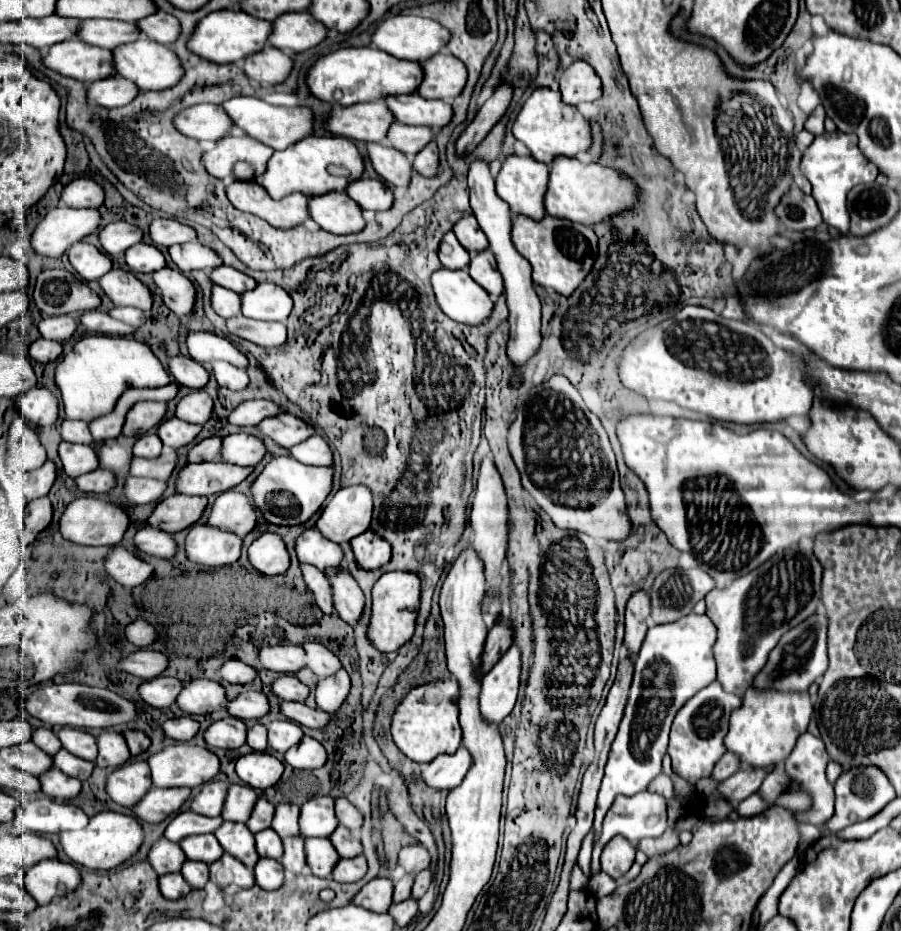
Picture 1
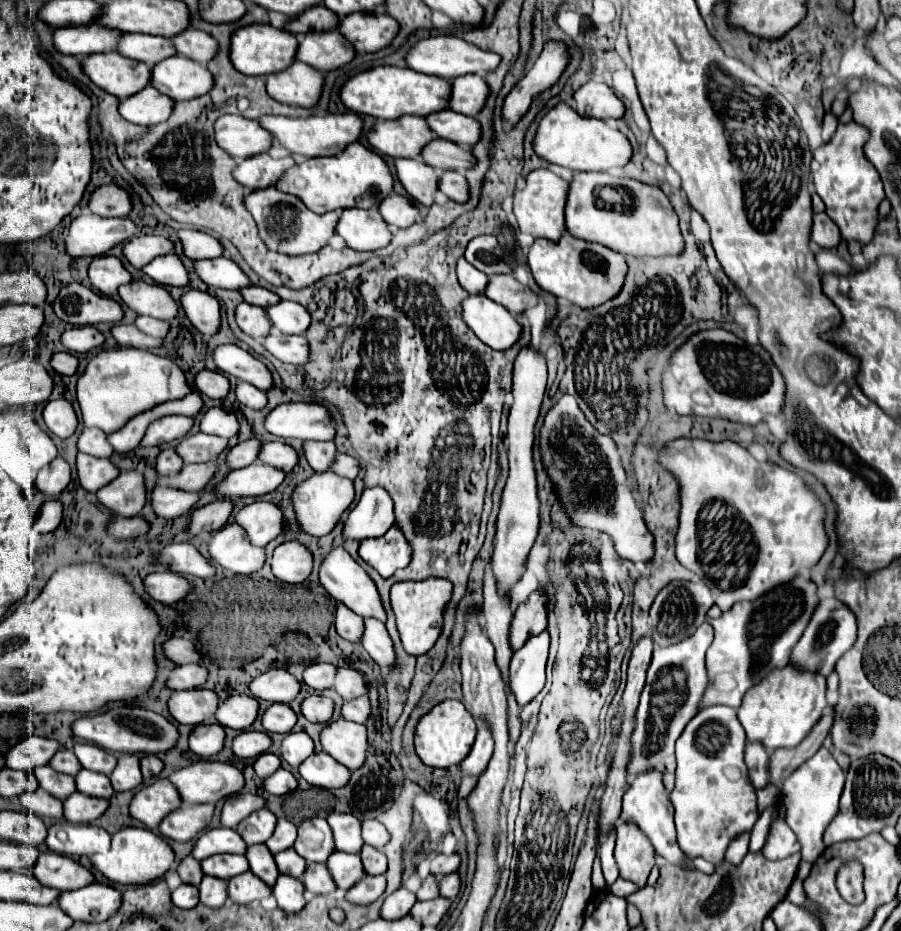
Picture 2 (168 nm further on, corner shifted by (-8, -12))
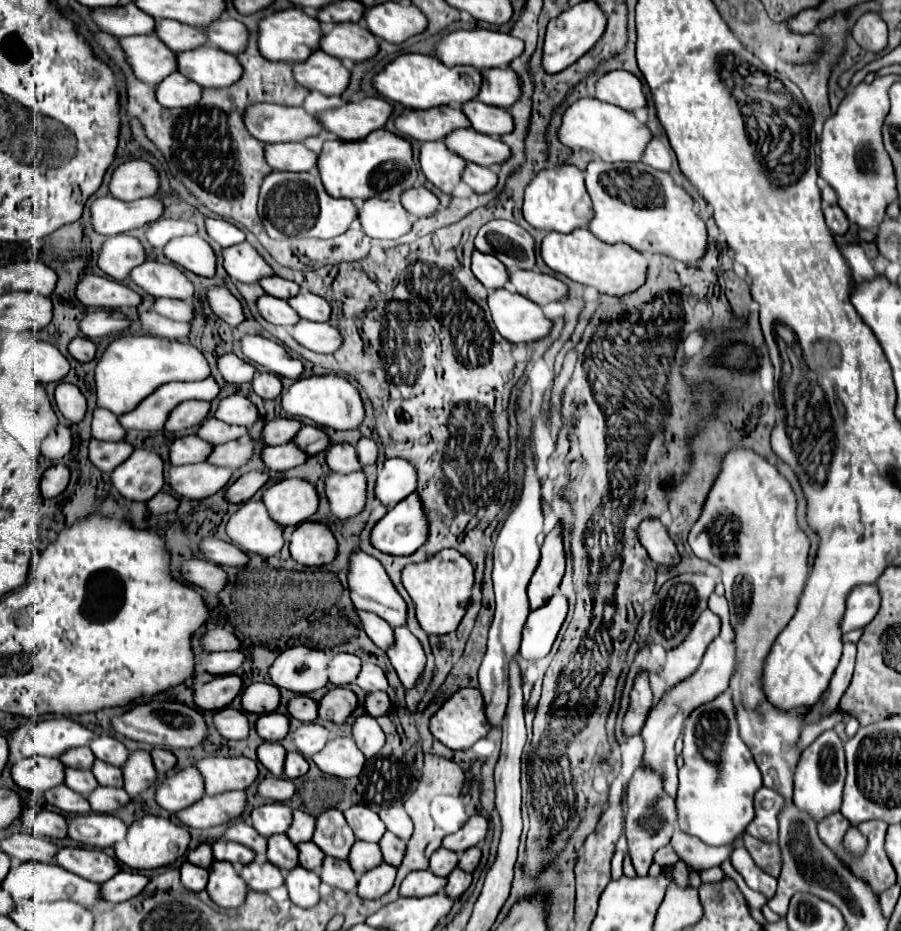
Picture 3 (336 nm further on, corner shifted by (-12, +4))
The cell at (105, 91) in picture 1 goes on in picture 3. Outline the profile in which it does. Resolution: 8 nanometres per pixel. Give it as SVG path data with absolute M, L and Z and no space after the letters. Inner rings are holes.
M173 72L163 78L155 88L155 100L165 108L187 108L199 102L201 86L187 80L183 74Z

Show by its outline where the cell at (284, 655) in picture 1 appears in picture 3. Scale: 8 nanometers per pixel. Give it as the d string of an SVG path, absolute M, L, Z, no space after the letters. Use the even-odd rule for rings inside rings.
M335 654L327 666L329 682L335 686L345 686L355 682L355 676L359 674L361 660L353 654Z

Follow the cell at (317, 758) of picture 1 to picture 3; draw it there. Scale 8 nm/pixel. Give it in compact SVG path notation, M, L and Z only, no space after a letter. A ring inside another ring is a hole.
M333 738L321 752L313 754L311 758L321 772L337 778L357 776L365 764L365 756L357 750L351 738Z

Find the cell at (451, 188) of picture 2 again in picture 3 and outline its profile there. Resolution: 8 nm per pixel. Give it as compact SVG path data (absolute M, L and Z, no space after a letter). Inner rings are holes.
M467 164L465 170L463 170L461 180L467 186L471 186L475 192L489 192L497 184L497 174L491 168L487 168L487 166Z

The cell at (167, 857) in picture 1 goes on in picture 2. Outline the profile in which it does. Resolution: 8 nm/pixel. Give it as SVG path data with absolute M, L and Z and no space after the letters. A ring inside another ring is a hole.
M187 856L187 858L177 866L177 874L181 876L181 880L183 880L185 884L193 884L193 886L199 886L199 884L201 884L201 878L203 878L201 864L199 864L193 856Z

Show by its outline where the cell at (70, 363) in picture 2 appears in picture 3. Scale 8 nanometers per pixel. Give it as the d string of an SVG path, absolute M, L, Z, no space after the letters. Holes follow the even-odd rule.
M77 336L69 342L69 354L79 362L89 362L95 356L95 344L85 336Z

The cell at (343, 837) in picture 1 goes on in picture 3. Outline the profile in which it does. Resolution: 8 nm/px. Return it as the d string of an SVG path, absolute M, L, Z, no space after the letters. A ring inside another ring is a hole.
M385 832L383 838L379 840L379 848L383 854L383 862L393 864L393 866L401 864L403 854L405 854L405 842L403 840L395 838L391 832Z

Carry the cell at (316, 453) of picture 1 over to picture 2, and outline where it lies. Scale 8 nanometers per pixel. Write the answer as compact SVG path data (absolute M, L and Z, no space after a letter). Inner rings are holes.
M337 454L333 472L339 474L339 476L345 476L345 478L355 480L357 474L361 472L361 466L359 466L359 460L357 460L357 458L353 458L353 456L349 456L349 454Z

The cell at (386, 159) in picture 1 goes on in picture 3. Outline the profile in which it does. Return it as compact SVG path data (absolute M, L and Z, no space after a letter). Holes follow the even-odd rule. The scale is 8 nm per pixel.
M423 142L419 148L419 164L425 178L441 192L451 192L453 184L461 182L465 160L443 148L443 142Z

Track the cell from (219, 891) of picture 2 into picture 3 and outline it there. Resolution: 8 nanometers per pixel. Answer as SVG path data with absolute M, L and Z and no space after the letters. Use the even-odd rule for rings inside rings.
M213 862L209 868L207 892L211 900L223 908L237 908L243 904L247 886L239 878L231 862Z

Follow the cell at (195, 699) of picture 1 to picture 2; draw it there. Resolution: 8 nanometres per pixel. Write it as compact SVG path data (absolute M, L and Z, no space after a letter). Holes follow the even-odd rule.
M229 696L219 704L215 720L235 730L247 730L259 716L259 702L253 696Z

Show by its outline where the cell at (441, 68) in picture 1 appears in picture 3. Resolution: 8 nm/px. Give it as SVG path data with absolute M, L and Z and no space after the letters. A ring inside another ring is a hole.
M485 68L483 74L483 86L477 94L477 100L507 108L519 98L519 80L511 72L511 68Z

